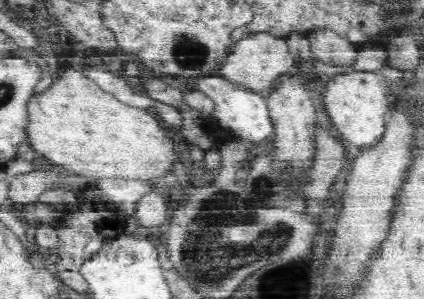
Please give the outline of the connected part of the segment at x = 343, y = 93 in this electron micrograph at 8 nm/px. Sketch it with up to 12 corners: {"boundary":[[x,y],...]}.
{"boundary":[[347,69],[321,90],[335,134],[373,145],[406,72]]}

